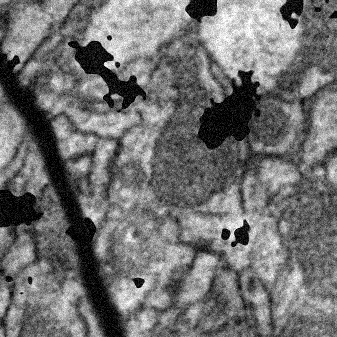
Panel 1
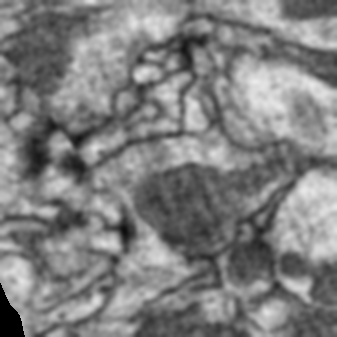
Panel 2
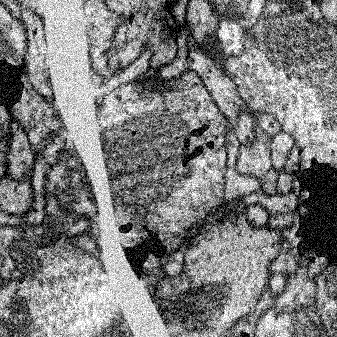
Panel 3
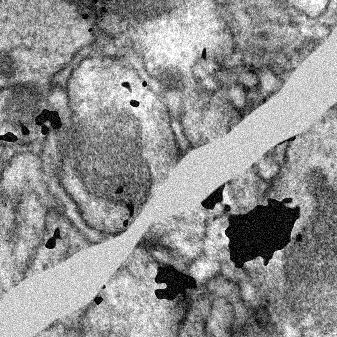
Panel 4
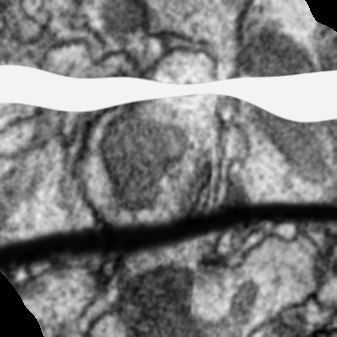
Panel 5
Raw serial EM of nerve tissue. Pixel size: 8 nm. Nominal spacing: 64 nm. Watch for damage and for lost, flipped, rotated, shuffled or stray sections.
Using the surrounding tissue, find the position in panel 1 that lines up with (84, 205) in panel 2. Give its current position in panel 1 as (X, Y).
(157, 279)

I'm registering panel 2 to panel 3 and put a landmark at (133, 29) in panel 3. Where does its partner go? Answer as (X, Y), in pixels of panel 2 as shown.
(80, 264)

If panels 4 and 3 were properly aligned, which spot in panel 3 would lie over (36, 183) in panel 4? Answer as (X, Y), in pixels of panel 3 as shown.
(24, 178)

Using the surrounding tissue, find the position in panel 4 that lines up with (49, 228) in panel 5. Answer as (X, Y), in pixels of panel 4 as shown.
(129, 299)

